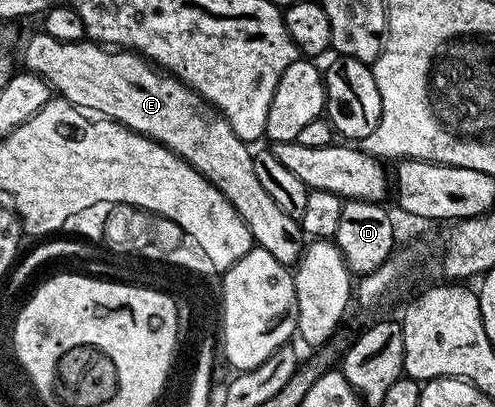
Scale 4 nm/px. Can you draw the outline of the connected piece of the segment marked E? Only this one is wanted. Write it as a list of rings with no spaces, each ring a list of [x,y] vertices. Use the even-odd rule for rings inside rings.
[[[35,31],[26,41],[26,50],[21,50],[20,57],[26,60],[25,68],[31,73],[40,73],[42,78],[50,84],[51,90],[59,98],[77,105],[83,111],[94,115],[101,115],[111,121],[118,121],[132,131],[143,133],[153,141],[161,141],[177,157],[183,157],[200,175],[207,177],[210,182],[236,207],[240,219],[254,236],[254,245],[268,251],[280,259],[280,263],[287,267],[298,264],[304,248],[304,234],[299,218],[287,215],[282,208],[264,191],[260,179],[256,179],[254,166],[254,153],[251,146],[238,138],[236,131],[232,131],[230,122],[200,96],[195,89],[189,89],[179,77],[163,71],[159,66],[149,62],[140,53],[129,49],[107,47],[97,44],[89,39],[76,43],[64,43],[60,39],[52,39],[52,35]]]

